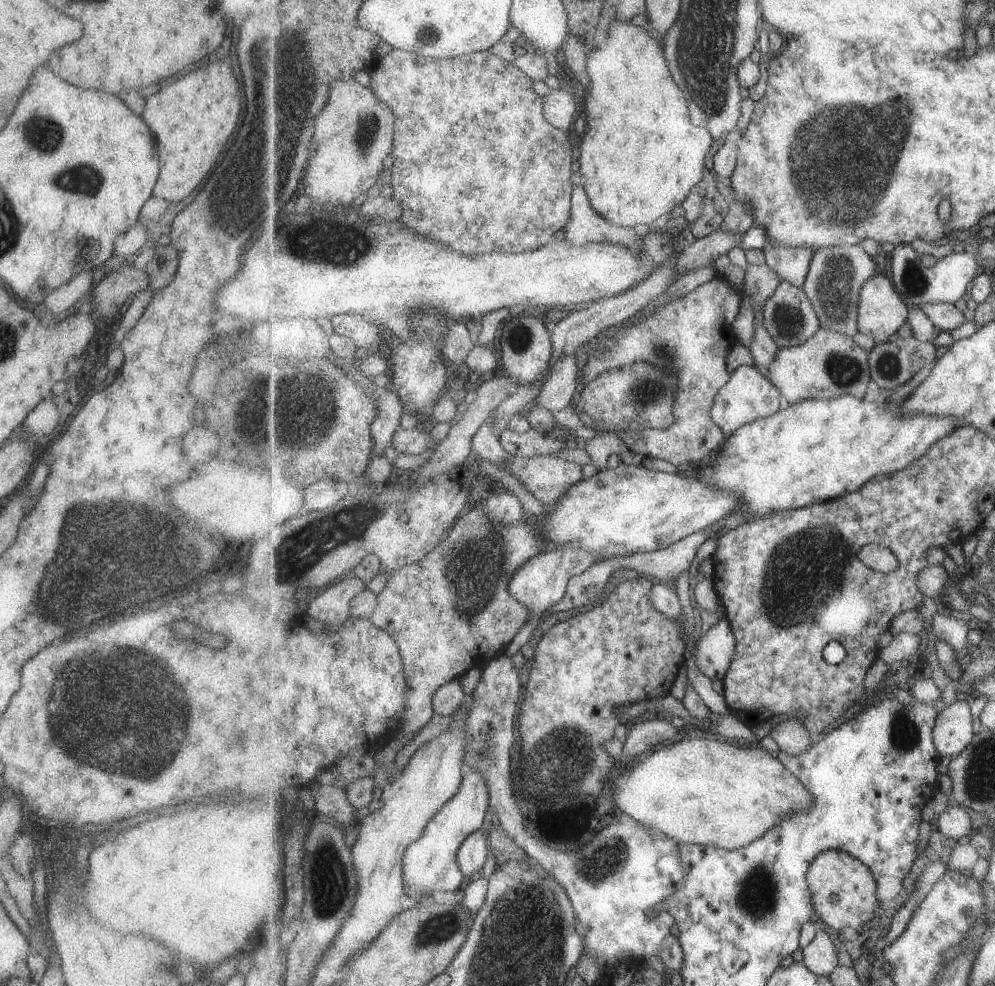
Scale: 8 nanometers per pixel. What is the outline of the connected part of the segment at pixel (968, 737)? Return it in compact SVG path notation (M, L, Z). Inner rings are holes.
M961 692L953 704L937 715L933 736L940 756L958 757L971 744L975 736L973 714Z

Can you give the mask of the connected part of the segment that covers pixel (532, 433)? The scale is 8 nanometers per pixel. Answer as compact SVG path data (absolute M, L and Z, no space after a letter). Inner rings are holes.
M537 428L518 433L511 429L499 434L501 442L509 455L532 457L537 455L556 455L565 448L561 440L541 434Z

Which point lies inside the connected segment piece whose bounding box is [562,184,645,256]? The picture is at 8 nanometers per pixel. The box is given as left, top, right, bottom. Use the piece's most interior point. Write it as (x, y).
(586, 226)

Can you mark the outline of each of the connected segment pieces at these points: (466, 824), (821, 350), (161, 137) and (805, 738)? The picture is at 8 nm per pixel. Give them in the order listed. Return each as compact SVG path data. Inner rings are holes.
M466 768L457 794L441 808L427 824L424 835L405 853L403 865L404 889L407 896L419 902L430 899L435 892L455 892L463 884L465 875L459 866L458 850L467 837L483 826L485 812L490 809L490 788L484 774Z
M821 328L813 339L793 348L780 348L769 366L771 380L778 386L786 404L807 399L833 399L843 395L865 398L871 384L870 352L852 337Z
M213 62L167 82L145 100L143 122L151 128L159 150L159 178L151 196L176 203L197 191L225 150L239 120L239 88L227 64Z
M790 718L777 724L769 734L783 753L799 756L813 746L810 730L798 719Z

